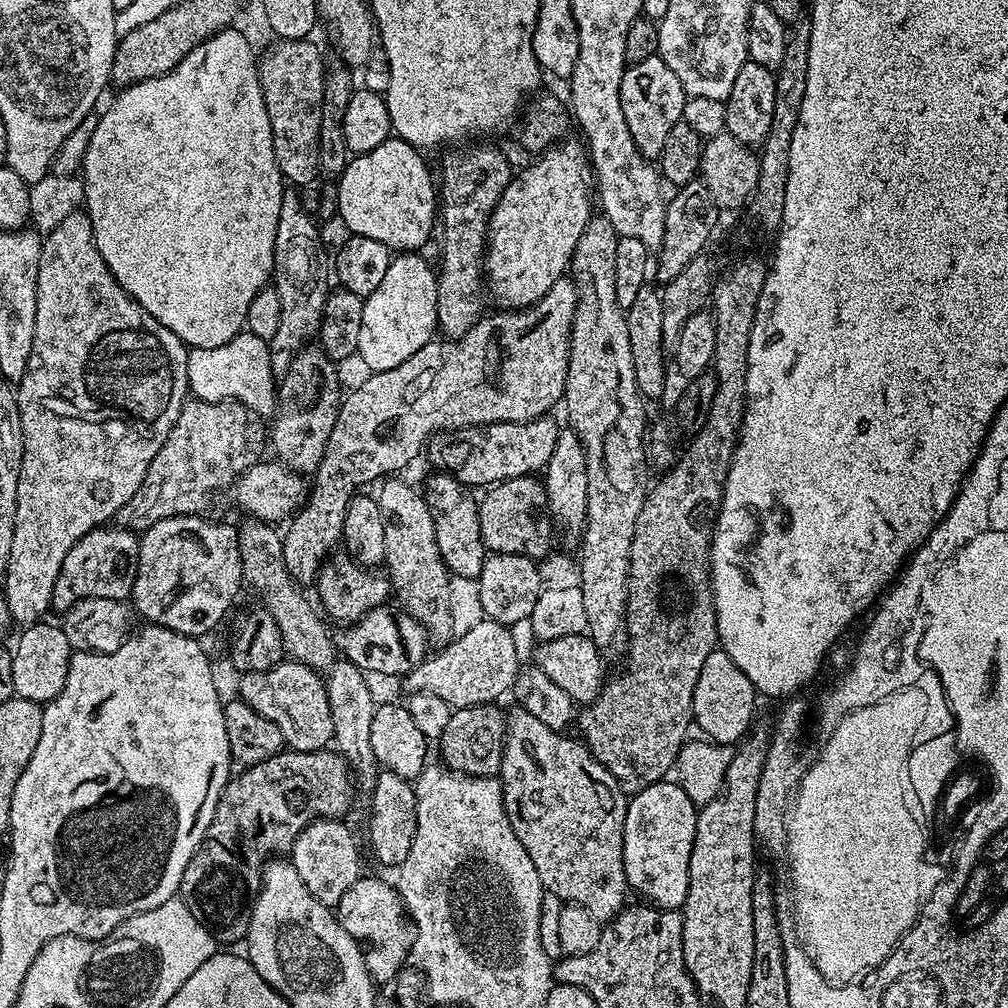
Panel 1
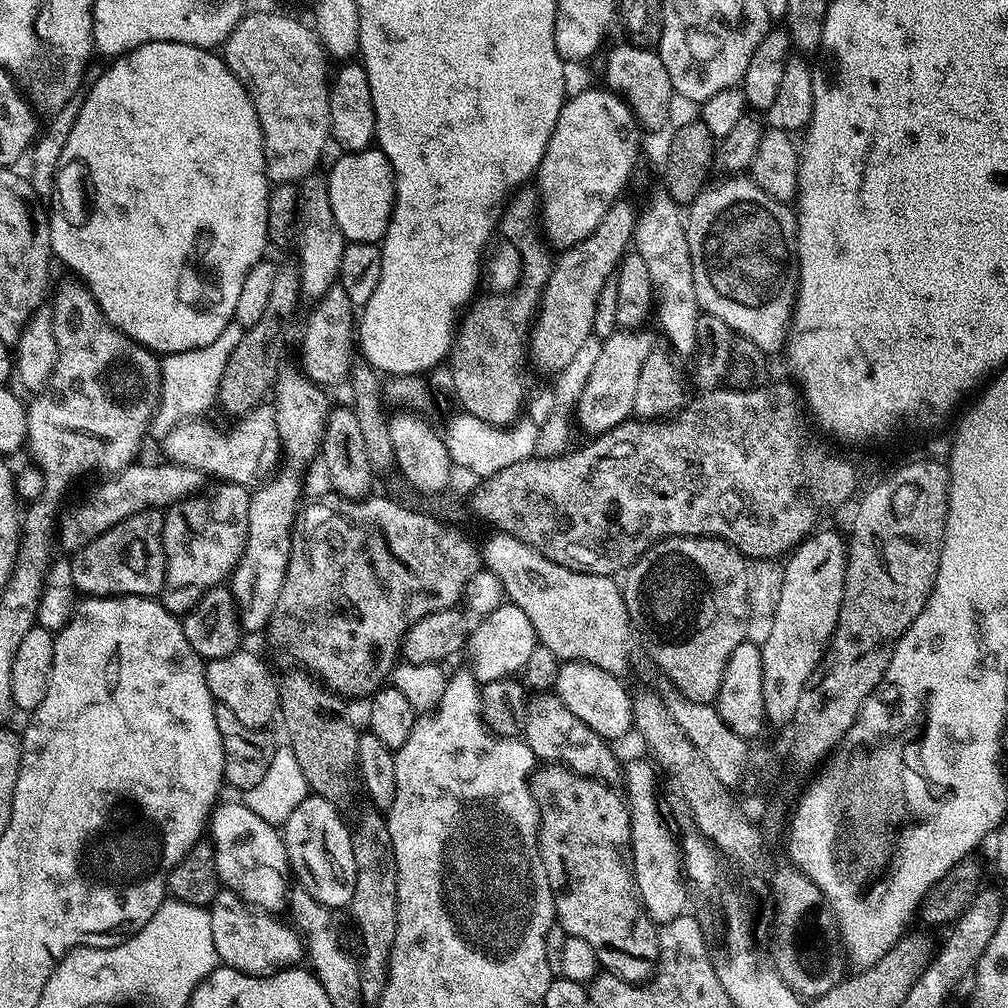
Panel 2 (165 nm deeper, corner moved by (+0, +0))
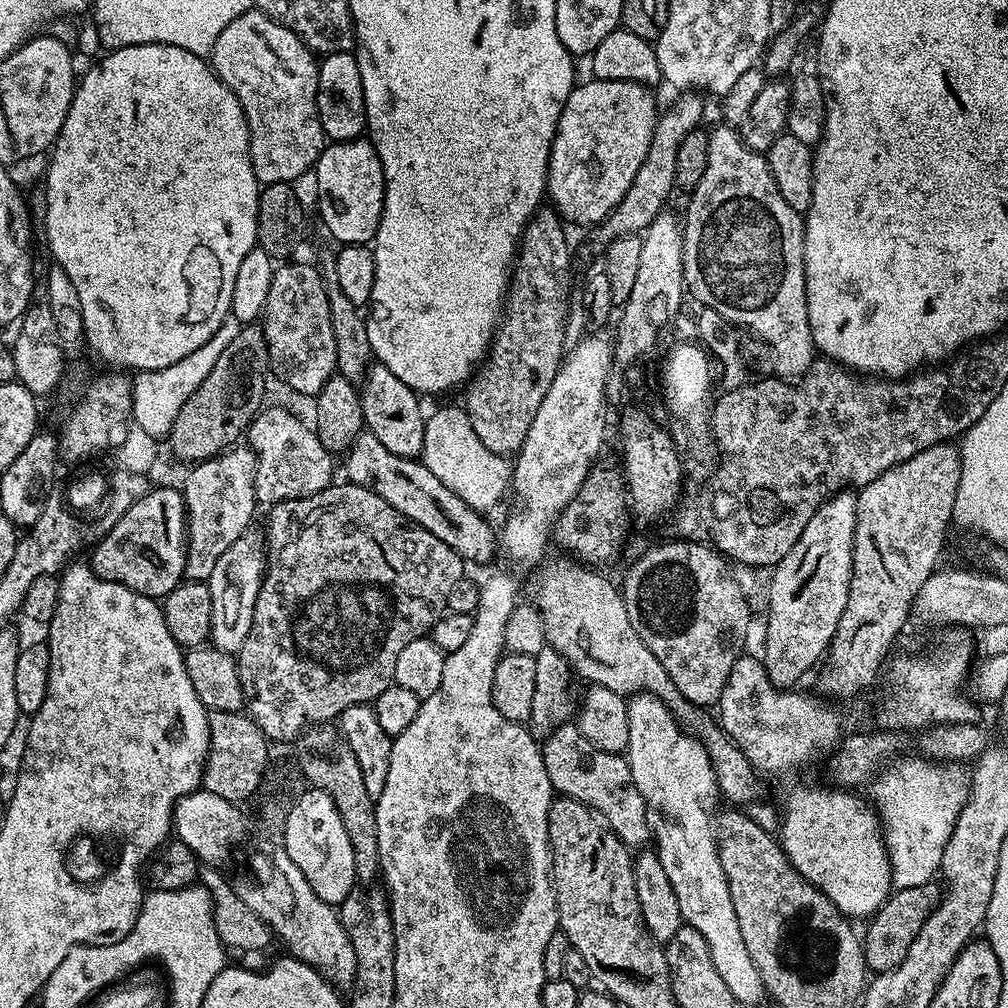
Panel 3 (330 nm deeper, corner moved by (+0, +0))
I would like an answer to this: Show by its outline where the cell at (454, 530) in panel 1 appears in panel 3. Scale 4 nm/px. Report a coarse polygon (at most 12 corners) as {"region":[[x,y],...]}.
{"region":[[379,362],[358,388],[367,431],[419,457],[421,397]]}

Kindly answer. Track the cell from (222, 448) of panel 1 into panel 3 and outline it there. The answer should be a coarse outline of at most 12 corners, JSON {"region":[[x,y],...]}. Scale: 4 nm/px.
{"region":[[284,408],[246,433],[261,505],[333,483],[333,453]]}

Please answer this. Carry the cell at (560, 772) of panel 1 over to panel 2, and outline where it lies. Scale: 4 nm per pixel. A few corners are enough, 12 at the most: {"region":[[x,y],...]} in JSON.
{"region":[[545,763],[528,781],[555,923],[638,984],[660,932],[628,805]]}

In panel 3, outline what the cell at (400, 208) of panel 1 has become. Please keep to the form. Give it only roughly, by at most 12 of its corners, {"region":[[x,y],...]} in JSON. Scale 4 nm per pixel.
{"region":[[372,141],[329,143],[316,204],[341,245],[368,244],[384,209]]}

